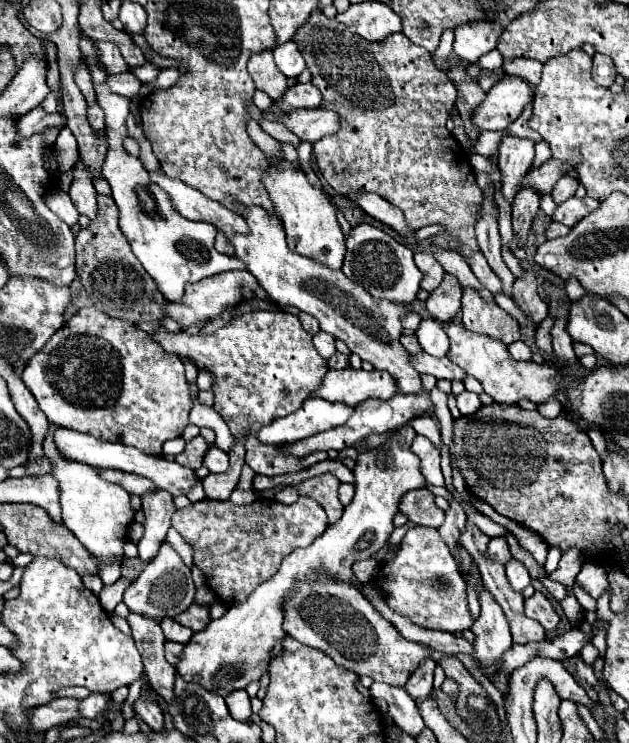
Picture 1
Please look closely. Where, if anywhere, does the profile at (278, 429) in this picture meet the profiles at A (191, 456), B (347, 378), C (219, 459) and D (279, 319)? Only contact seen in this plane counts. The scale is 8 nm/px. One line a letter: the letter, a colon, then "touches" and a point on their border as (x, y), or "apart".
A: apart
B: touches (332, 401)
C: apart
D: touches (275, 419)

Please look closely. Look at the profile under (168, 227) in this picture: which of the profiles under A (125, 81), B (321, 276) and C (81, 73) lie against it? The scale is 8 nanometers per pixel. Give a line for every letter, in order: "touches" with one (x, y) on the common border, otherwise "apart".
A: touches (113, 91)
B: touches (241, 260)
C: touches (91, 78)

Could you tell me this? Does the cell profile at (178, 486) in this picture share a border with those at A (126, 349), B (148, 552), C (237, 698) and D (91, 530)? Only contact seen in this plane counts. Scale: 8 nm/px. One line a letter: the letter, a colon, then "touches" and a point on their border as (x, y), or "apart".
A: touches (104, 440)
B: touches (166, 491)
C: apart
D: touches (69, 459)

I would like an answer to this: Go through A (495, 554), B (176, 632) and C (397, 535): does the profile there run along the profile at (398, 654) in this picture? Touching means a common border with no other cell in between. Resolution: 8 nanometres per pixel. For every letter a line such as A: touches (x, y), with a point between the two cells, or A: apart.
A: apart
B: apart
C: apart

